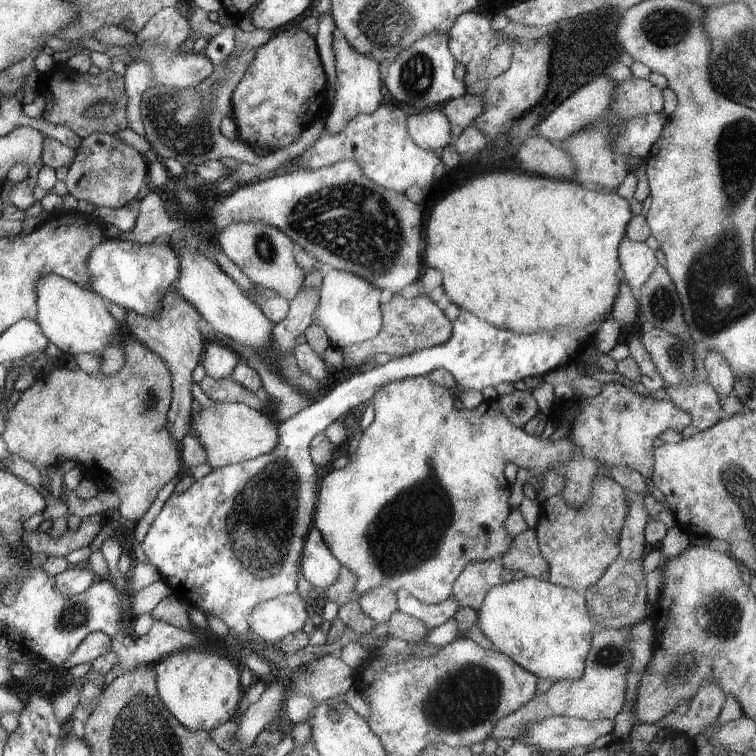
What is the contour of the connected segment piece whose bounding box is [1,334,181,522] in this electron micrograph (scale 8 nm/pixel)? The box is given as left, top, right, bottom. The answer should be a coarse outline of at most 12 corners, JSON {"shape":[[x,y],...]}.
{"shape":[[119,336],[115,376],[21,392],[11,456],[73,460],[137,522],[181,470],[173,376]]}

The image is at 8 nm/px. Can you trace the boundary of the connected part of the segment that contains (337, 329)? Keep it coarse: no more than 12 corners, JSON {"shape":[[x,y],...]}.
{"shape":[[325,270],[317,318],[331,348],[383,328],[381,290]]}

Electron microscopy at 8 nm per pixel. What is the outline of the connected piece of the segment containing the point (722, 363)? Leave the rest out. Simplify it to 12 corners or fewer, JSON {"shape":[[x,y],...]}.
{"shape":[[707,352],[703,368],[721,396],[733,396],[735,374],[719,352]]}

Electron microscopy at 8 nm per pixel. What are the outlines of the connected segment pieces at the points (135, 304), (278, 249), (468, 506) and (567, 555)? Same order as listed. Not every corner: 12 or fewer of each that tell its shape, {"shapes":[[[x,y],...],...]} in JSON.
{"shapes":[[[107,238],[87,258],[89,288],[155,318],[179,278],[171,242]],[[261,222],[215,234],[221,252],[285,302],[305,274],[295,242]],[[383,384],[313,528],[361,596],[439,606],[565,438]],[[595,480],[579,510],[539,506],[547,582],[579,594],[619,558],[627,490]]]}

